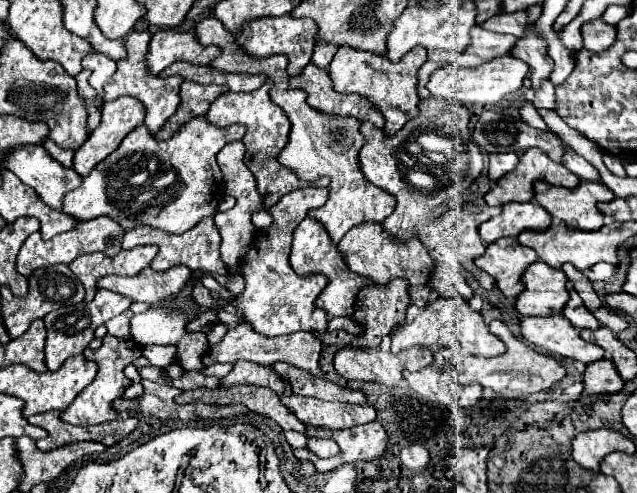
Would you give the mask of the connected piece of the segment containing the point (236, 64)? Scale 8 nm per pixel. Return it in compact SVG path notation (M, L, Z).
M203 18L195 22L193 34L197 42L205 46L219 46L221 54L209 64L215 70L221 72L235 72L235 74L265 74L269 80L273 80L271 88L271 100L283 108L291 120L291 134L289 144L279 154L279 162L293 170L297 178L301 180L319 180L329 178L329 198L323 208L309 210L309 216L325 226L331 240L335 244L341 242L341 238L353 228L363 222L377 222L383 224L387 216L391 216L391 210L395 208L395 198L389 198L387 192L373 186L371 182L365 182L363 174L357 166L357 152L363 146L363 138L359 132L361 122L355 118L329 118L327 114L321 114L307 106L305 98L307 94L299 88L289 88L289 76L285 72L287 58L285 56L271 56L271 58L249 58L239 52L239 46L235 44L235 36L225 30L225 26L217 18Z

